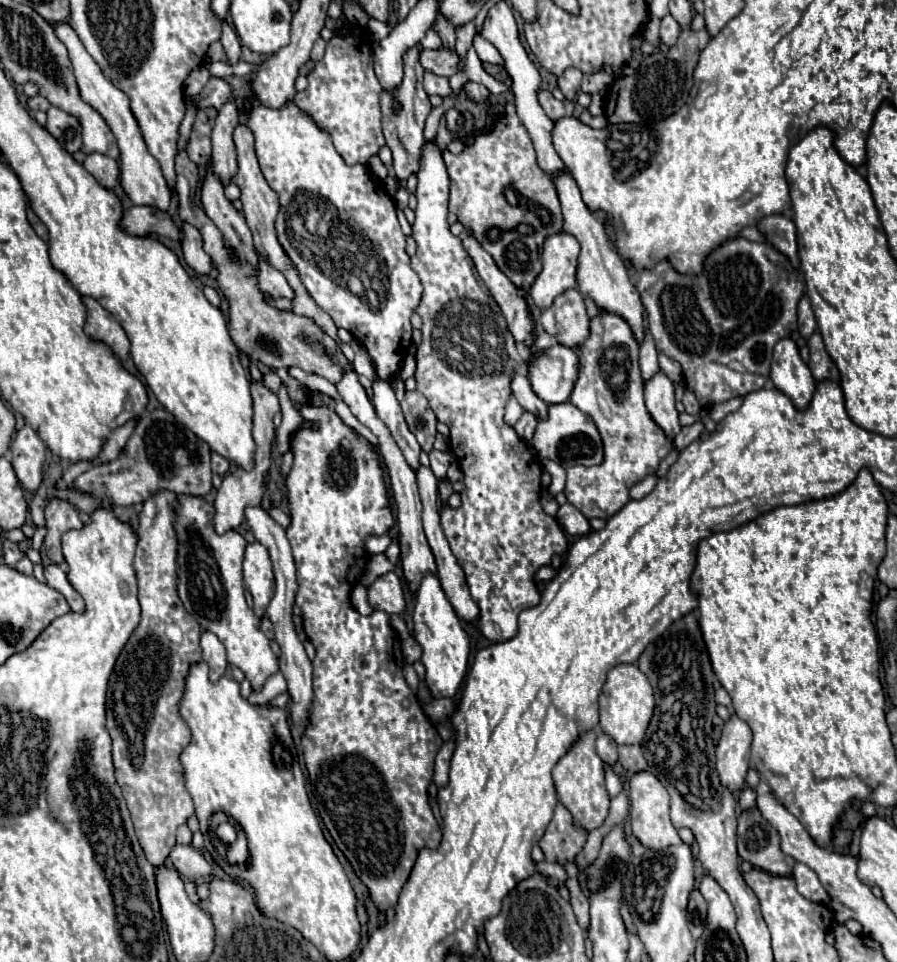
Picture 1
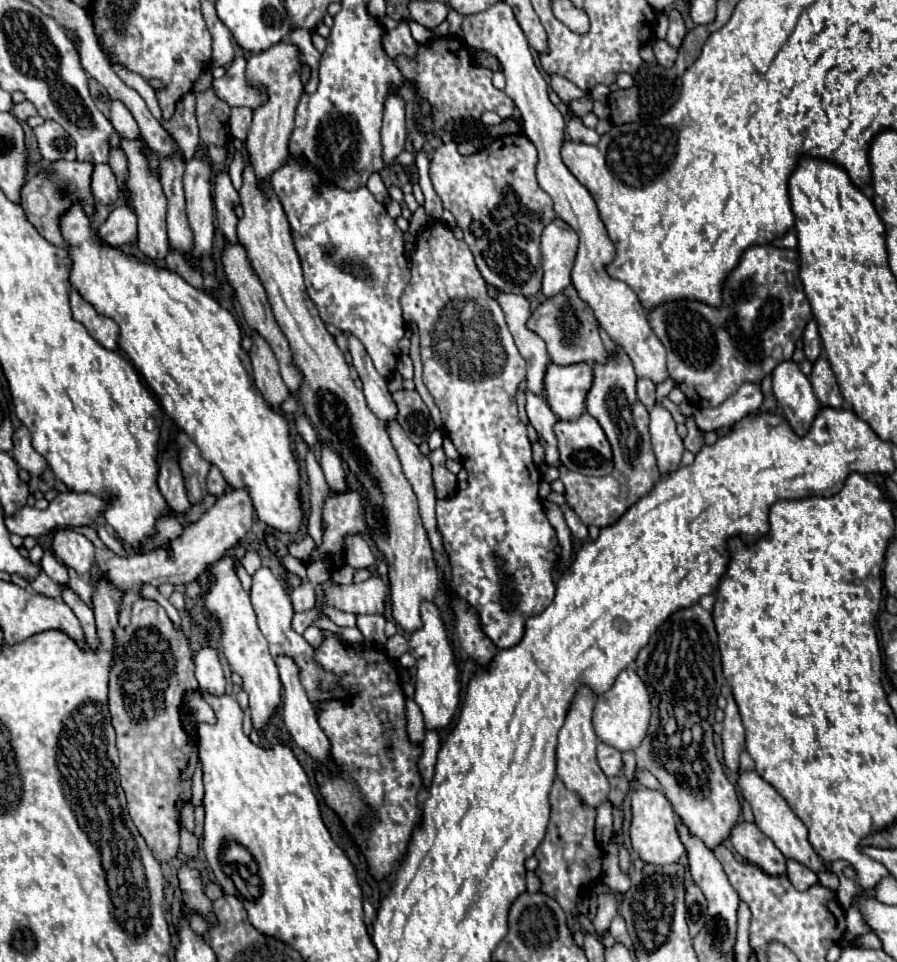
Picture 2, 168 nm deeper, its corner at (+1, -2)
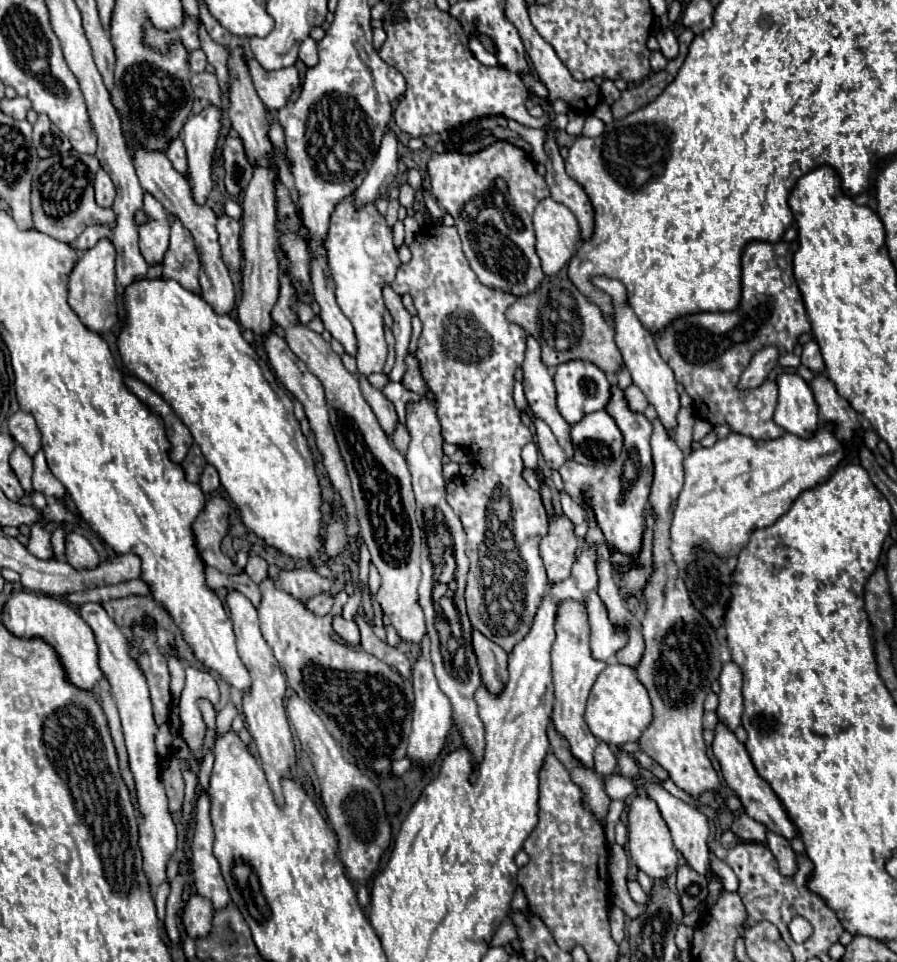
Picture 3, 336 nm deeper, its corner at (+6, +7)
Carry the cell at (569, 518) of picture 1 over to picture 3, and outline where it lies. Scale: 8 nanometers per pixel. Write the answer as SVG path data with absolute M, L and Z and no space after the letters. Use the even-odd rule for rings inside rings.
M562 492L560 500L562 500L562 512L564 512L564 516L566 516L572 524L580 524L580 522L584 520L584 516L586 516L584 508L582 508L580 504L576 504L566 492Z

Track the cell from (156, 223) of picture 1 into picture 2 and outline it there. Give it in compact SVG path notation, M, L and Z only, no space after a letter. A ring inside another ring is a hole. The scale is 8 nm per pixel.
M127 205L123 207L115 207L105 225L99 227L97 237L103 245L109 247L127 247L137 239L137 215L133 211L129 211Z

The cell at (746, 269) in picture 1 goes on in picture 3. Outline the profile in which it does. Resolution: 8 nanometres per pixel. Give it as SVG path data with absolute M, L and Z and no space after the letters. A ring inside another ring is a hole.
M754 240L746 244L742 252L742 298L738 308L732 312L694 312L678 316L658 332L656 346L660 356L674 370L676 382L682 384L694 400L694 410L700 420L708 420L710 424L726 422L734 432L756 440L772 440L784 434L772 418L778 398L776 388L738 392L736 382L752 360L754 350L776 346L780 354L786 354L798 342L798 334L804 332L810 332L810 320L792 272L790 244L784 240L772 244Z

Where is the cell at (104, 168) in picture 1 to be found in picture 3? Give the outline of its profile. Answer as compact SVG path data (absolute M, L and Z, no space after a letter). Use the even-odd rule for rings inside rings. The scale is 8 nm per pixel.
M104 170L96 172L94 190L96 190L96 204L102 206L102 208L110 208L114 196L116 196L116 188L114 188L110 176Z

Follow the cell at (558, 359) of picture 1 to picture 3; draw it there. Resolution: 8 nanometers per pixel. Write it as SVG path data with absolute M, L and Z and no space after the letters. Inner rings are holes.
M570 360L570 362L560 364L554 374L554 384L556 384L558 410L568 424L576 424L576 420L580 420L588 412L602 410L610 396L610 382L606 374L598 366L586 360Z

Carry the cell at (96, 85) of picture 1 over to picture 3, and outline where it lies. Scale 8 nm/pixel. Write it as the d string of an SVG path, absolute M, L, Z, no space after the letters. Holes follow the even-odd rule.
M144 192L144 206L146 214L146 224L140 224L138 234L140 234L140 252L148 264L162 262L164 252L168 248L168 234L170 234L170 224L168 224L168 212L166 208L148 192Z

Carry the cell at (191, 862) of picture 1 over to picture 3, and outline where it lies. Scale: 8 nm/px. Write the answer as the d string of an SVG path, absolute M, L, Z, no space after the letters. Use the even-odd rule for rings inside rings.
M192 892L186 898L186 906L182 912L182 920L184 920L188 936L192 936L192 938L206 936L212 928L212 914L214 914L212 902L208 898Z

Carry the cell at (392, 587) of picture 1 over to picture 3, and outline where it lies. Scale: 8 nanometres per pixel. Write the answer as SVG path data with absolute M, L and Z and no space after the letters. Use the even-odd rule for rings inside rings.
M296 568L280 572L276 578L276 586L286 590L290 596L306 602L308 598L318 594L328 594L334 598L346 588L346 582L340 582L338 578L324 578L312 568Z

